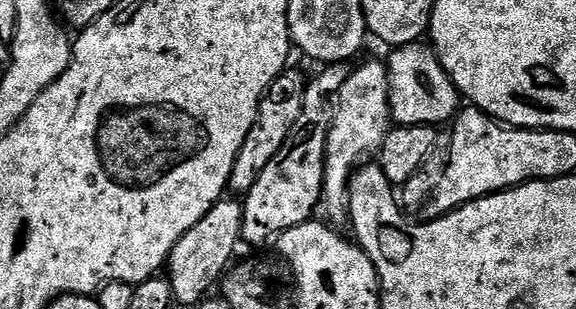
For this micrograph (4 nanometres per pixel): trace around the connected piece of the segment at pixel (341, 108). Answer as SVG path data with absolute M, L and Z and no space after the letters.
M383 60L368 61L360 66L357 64L338 95L336 114L324 148L322 209L328 212L329 222L348 221L348 181L354 170L371 158L368 157L371 153L372 156L379 154L392 124L392 112L388 102L387 64Z

